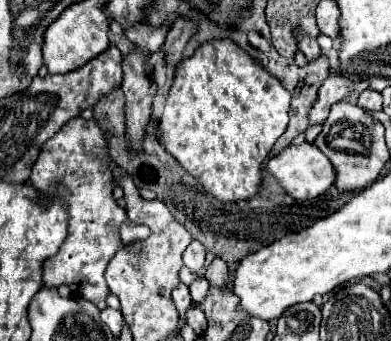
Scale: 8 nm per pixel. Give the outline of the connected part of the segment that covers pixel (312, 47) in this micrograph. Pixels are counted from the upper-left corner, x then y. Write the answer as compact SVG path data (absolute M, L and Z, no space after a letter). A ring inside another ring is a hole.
M294 33L294 37L298 37L298 49L306 55L308 61L314 61L320 55L320 47L314 37L302 37L302 33Z

